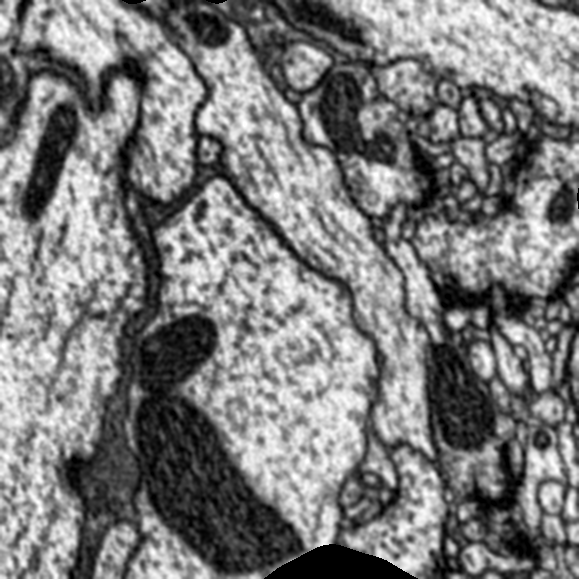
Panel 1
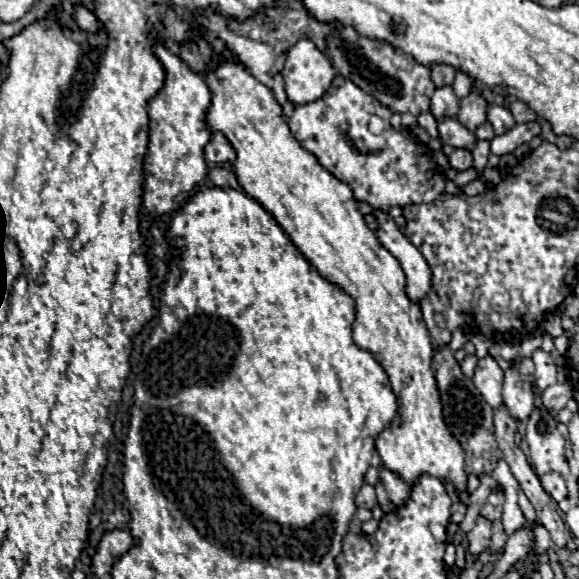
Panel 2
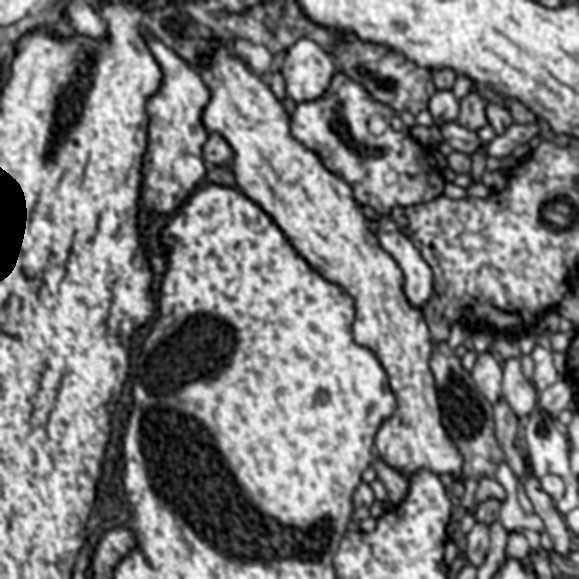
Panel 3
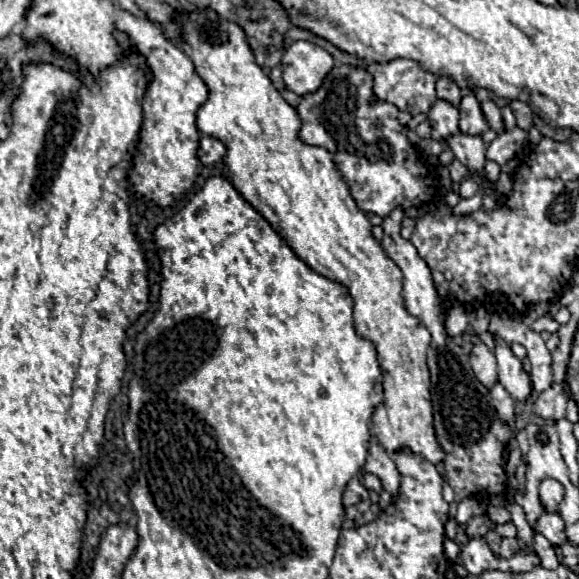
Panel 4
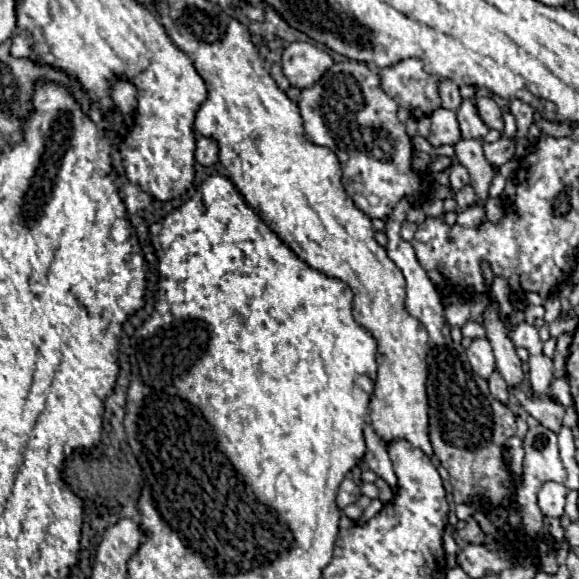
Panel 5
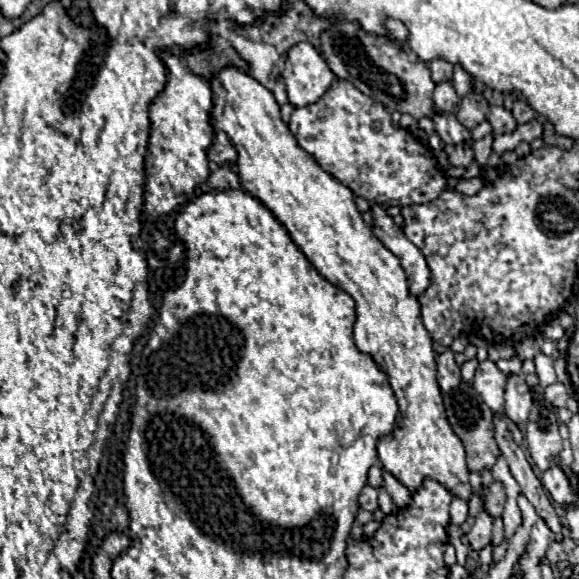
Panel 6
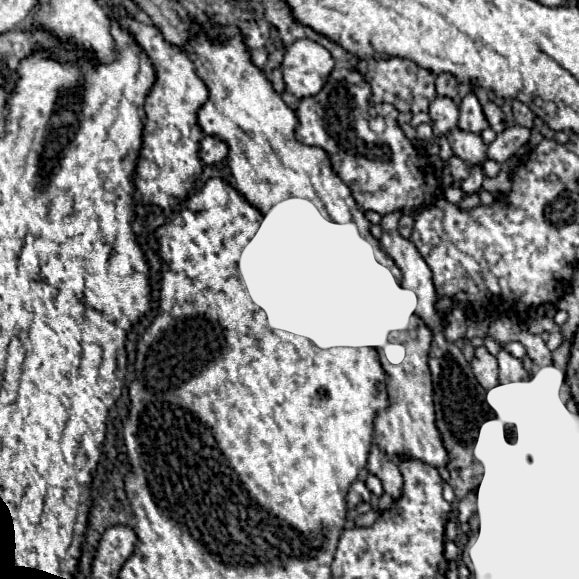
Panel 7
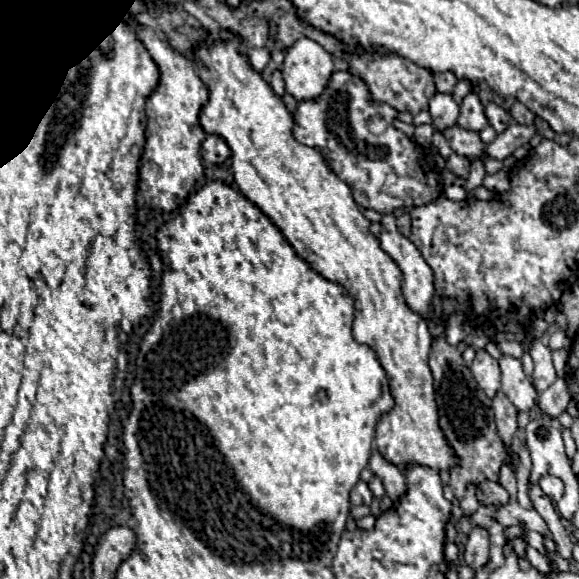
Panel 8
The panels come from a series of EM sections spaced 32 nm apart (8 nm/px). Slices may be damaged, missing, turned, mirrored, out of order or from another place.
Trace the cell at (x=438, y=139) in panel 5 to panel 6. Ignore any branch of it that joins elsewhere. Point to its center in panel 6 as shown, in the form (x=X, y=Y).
(x=447, y=100)

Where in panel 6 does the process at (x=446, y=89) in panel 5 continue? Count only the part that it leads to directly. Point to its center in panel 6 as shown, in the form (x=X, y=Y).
(x=442, y=71)

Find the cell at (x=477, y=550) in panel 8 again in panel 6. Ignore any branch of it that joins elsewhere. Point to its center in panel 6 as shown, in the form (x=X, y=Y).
(x=480, y=535)

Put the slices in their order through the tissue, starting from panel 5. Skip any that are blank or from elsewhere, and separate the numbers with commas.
5, 1, 4, 7, 8, 3, 2, 6

